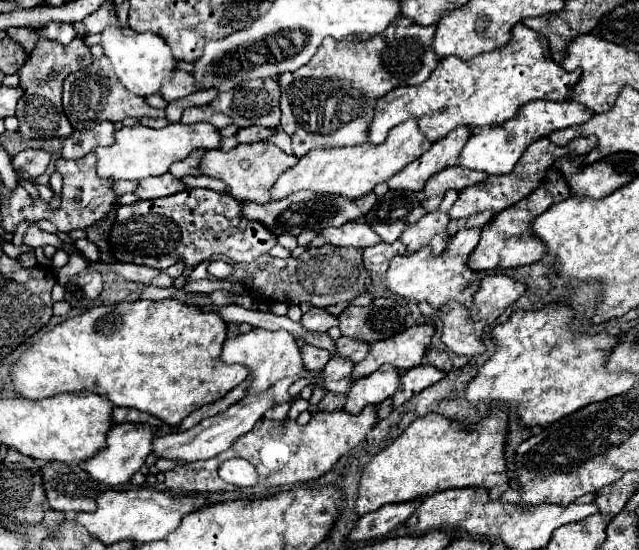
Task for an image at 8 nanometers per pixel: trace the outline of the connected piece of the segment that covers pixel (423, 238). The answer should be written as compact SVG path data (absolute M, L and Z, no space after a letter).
M450 189L446 193L442 205L436 211L426 213L418 223L414 223L412 227L406 227L406 231L400 239L402 239L402 243L406 243L408 253L414 253L424 245L430 245L436 255L440 251L444 251L444 247L448 245L448 239L450 239L448 237L448 223L450 223L448 211L456 199L458 199L458 191Z

